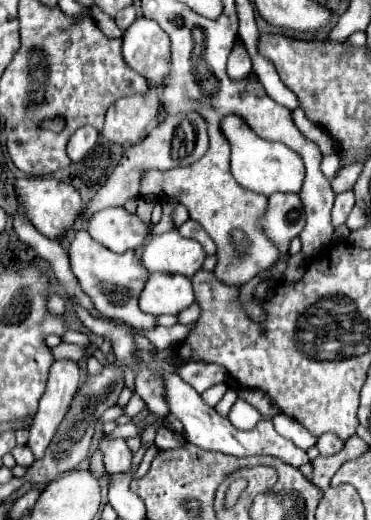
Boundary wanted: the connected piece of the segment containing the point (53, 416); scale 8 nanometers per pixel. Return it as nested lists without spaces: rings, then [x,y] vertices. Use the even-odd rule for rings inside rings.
[[[58,359],[50,367],[48,387],[40,399],[40,407],[30,429],[28,447],[36,459],[40,459],[54,437],[60,421],[64,419],[68,405],[78,389],[78,365],[70,359]]]

